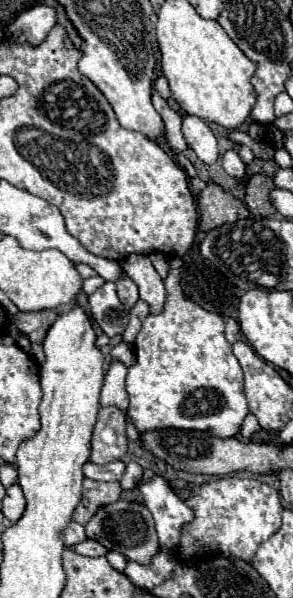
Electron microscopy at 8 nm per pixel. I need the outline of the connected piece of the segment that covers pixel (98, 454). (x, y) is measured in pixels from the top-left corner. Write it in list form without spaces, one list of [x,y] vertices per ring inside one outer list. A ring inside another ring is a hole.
[[[103,407],[97,415],[97,423],[91,439],[91,463],[105,465],[121,459],[127,453],[125,415],[117,407]]]

